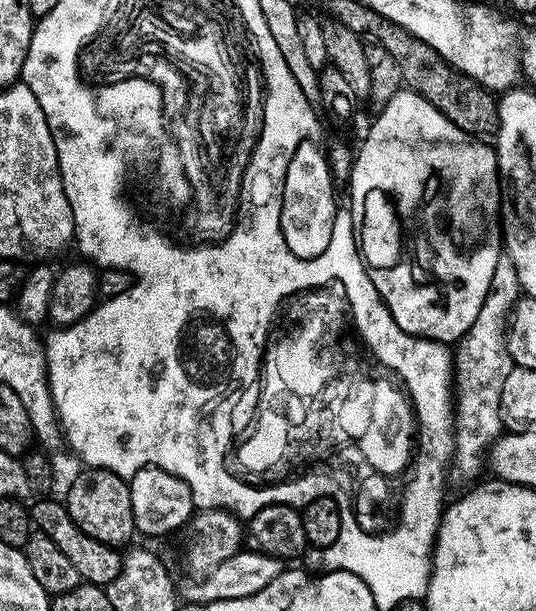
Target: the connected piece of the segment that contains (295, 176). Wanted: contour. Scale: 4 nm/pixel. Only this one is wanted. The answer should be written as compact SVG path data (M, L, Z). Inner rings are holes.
M308 142L297 146L297 150L293 150L293 158L289 158L289 170L285 174L285 182L283 183L283 193L291 202L297 202L297 200L324 200L327 203L317 205L315 213L307 220L307 224L311 228L317 227L323 220L323 229L320 232L313 233L311 240L303 241L299 237L299 223L303 220L302 214L295 212L295 210L289 210L285 214L285 222L281 225L281 234L285 238L285 246L289 246L289 250L297 258L305 258L306 260L317 260L326 257L329 238L333 238L333 222L337 211L336 205L331 205L335 200L337 184L332 179L328 157L325 155L324 149L319 149L317 145L318 143Z

